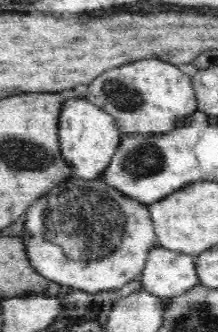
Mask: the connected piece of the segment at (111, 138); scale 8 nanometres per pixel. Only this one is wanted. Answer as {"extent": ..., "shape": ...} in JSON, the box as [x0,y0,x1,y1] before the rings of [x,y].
{"extent":[60,98,123,181],"shape":[[[84,98],[64,102],[60,112],[60,144],[62,156],[71,167],[72,176],[88,181],[101,181],[99,175],[120,147],[122,136],[123,133],[118,129],[112,115],[95,103],[88,102]]]}

